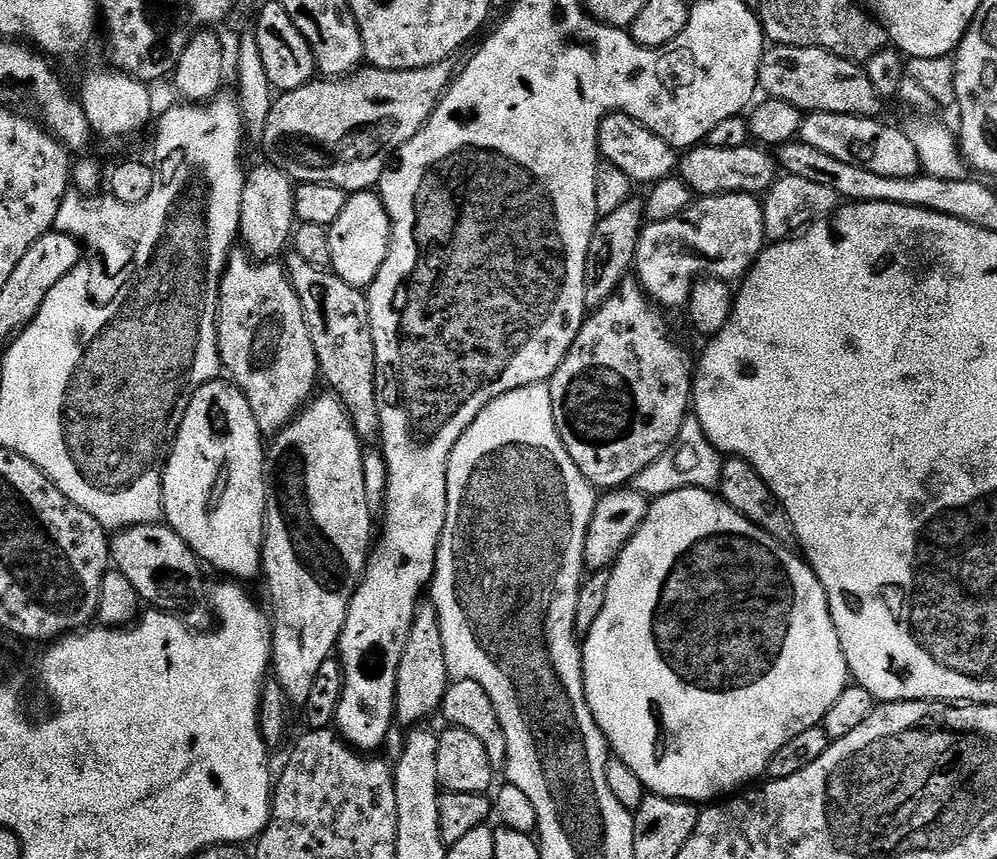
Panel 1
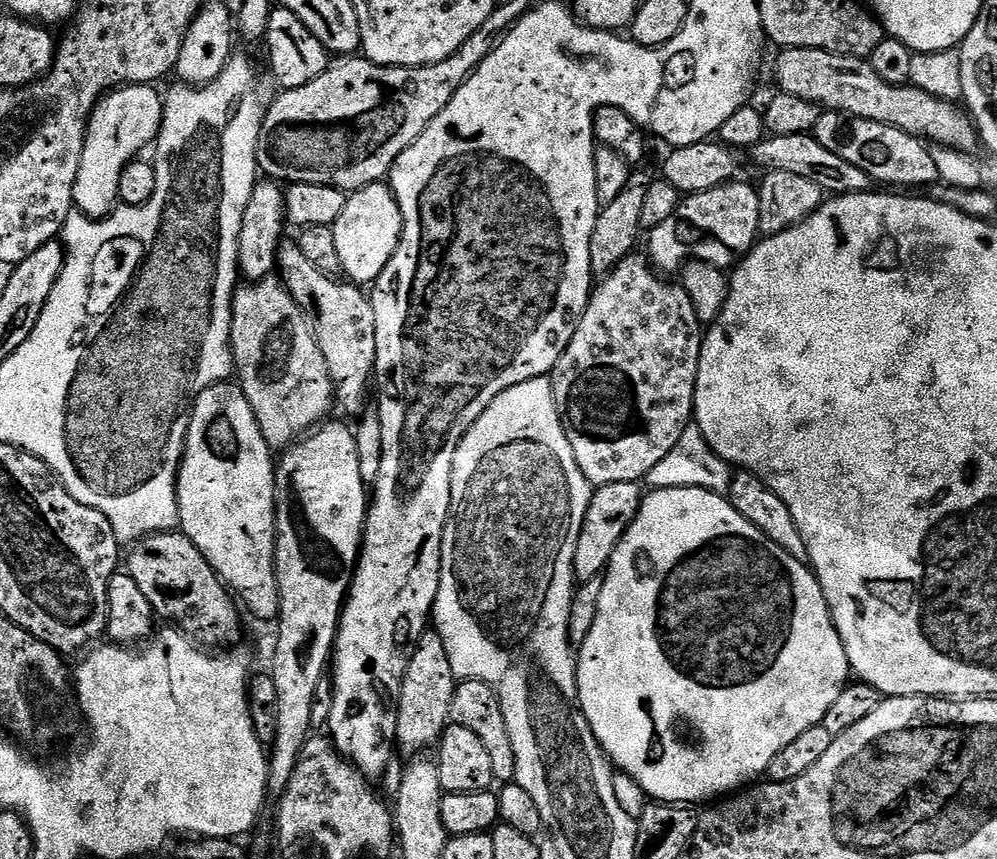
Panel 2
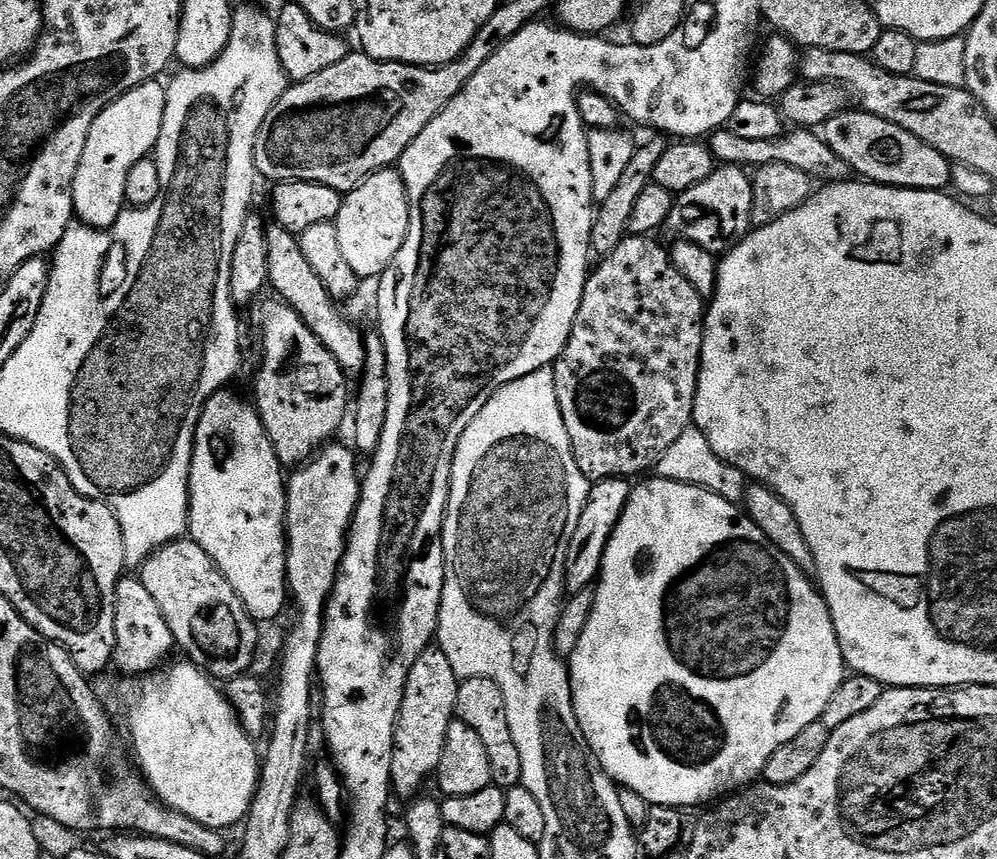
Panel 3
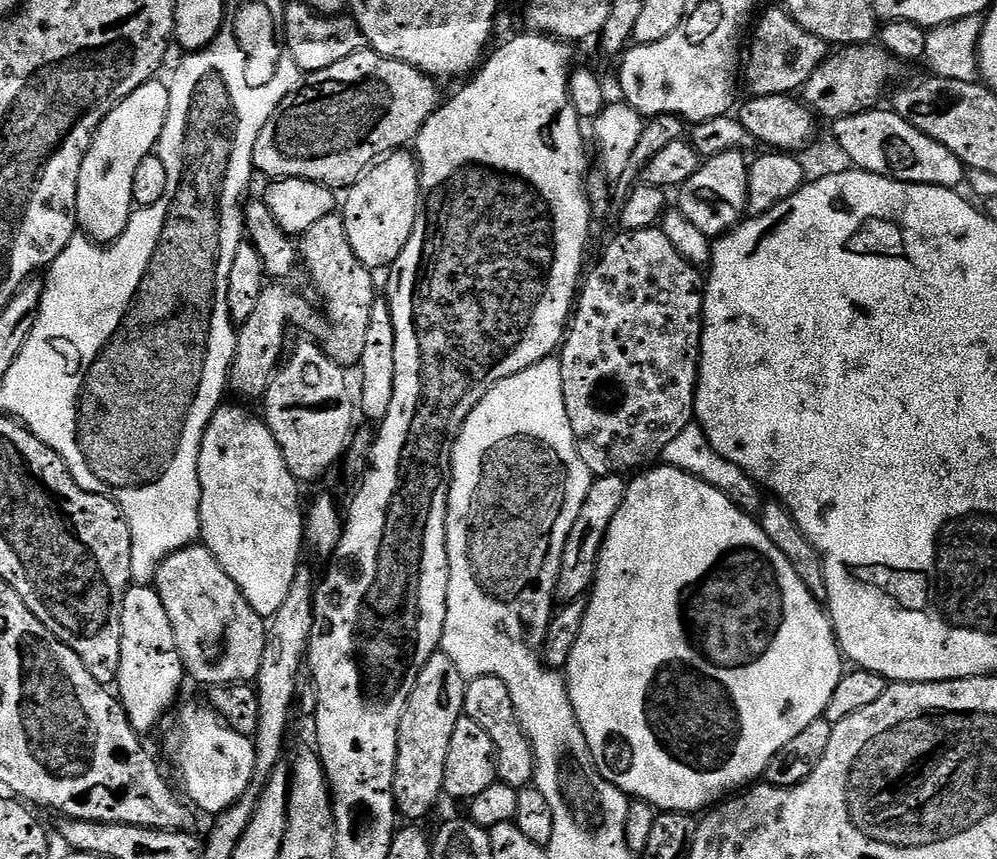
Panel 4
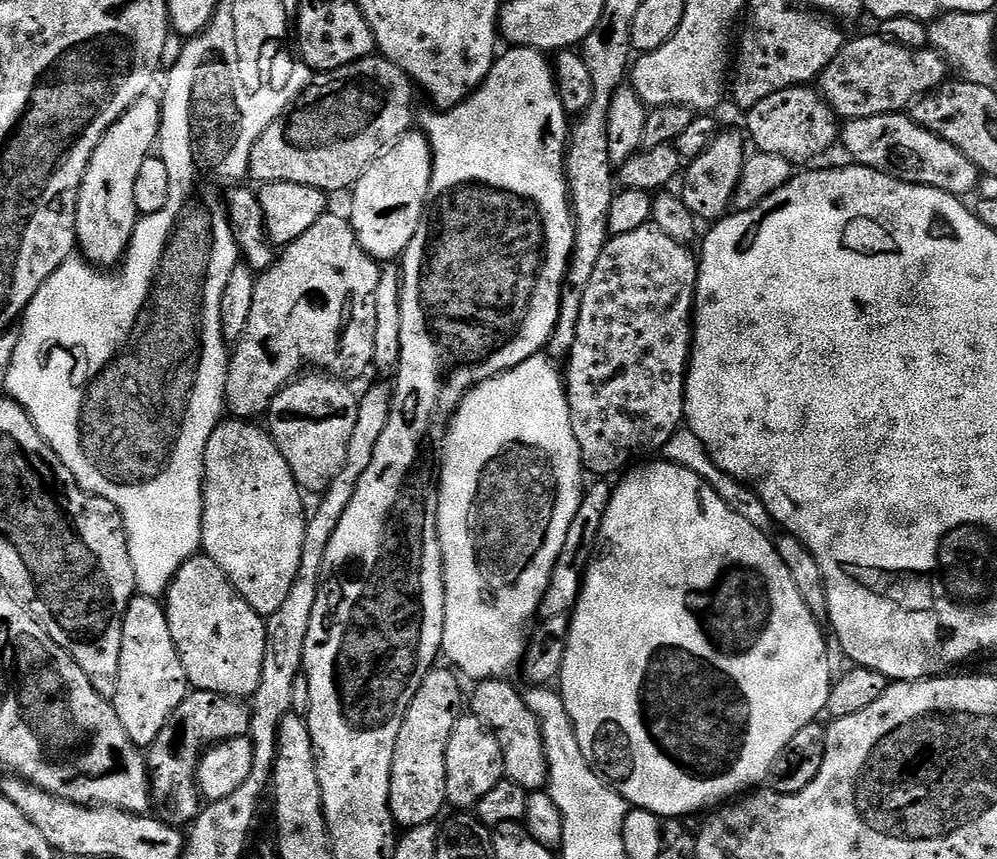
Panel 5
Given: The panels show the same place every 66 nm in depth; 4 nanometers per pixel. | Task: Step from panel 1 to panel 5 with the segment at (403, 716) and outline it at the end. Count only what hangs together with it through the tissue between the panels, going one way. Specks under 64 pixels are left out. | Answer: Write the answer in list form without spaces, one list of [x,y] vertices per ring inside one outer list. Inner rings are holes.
[[[433,667],[432,671],[426,674],[426,678],[422,678],[422,686],[418,686],[418,694],[414,694],[414,698],[406,710],[406,718],[402,718],[402,730],[398,730],[398,742],[394,746],[388,805],[393,825],[404,830],[433,823],[437,819],[435,816],[448,804],[446,798],[446,746],[450,742],[450,734],[454,730],[454,726],[461,718],[460,703],[463,700],[465,703],[466,696],[465,693],[464,696],[460,693],[461,677],[451,667],[440,667]]]

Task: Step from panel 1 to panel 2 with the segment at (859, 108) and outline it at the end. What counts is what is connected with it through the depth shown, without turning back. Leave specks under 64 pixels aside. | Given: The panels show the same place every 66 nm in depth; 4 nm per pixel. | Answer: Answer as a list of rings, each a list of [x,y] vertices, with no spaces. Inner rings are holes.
[[[786,48],[777,53],[776,84],[780,92],[794,94],[796,98],[802,98],[824,110],[844,112],[858,120],[894,126],[906,134],[919,136],[933,145],[952,148],[956,152],[972,154],[975,153],[975,148],[981,147],[980,136],[976,133],[976,122],[959,103],[935,97],[920,88],[886,82],[886,78],[878,78],[878,74],[874,74],[874,66],[867,59],[813,48]]]

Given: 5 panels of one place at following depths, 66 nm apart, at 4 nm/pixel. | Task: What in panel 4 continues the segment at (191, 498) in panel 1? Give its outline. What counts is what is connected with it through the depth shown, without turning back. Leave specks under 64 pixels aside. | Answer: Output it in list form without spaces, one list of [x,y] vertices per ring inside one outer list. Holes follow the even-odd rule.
[[[221,406],[214,416],[210,418],[210,422],[204,431],[202,438],[202,446],[200,447],[200,457],[198,458],[198,478],[200,479],[200,535],[203,547],[210,550],[210,554],[214,554],[214,558],[218,562],[218,566],[222,566],[222,570],[226,570],[226,574],[230,574],[230,578],[238,586],[238,590],[242,590],[242,594],[246,598],[246,602],[250,602],[252,609],[259,616],[271,618],[282,607],[282,602],[286,601],[286,596],[290,591],[290,586],[294,583],[295,572],[302,564],[300,558],[300,547],[305,547],[304,539],[304,512],[302,504],[300,508],[300,488],[301,485],[292,477],[290,470],[286,466],[286,458],[282,458],[282,450],[278,446],[278,442],[274,442],[274,434],[268,425],[264,423],[259,415],[251,416],[244,408],[228,408]]]

